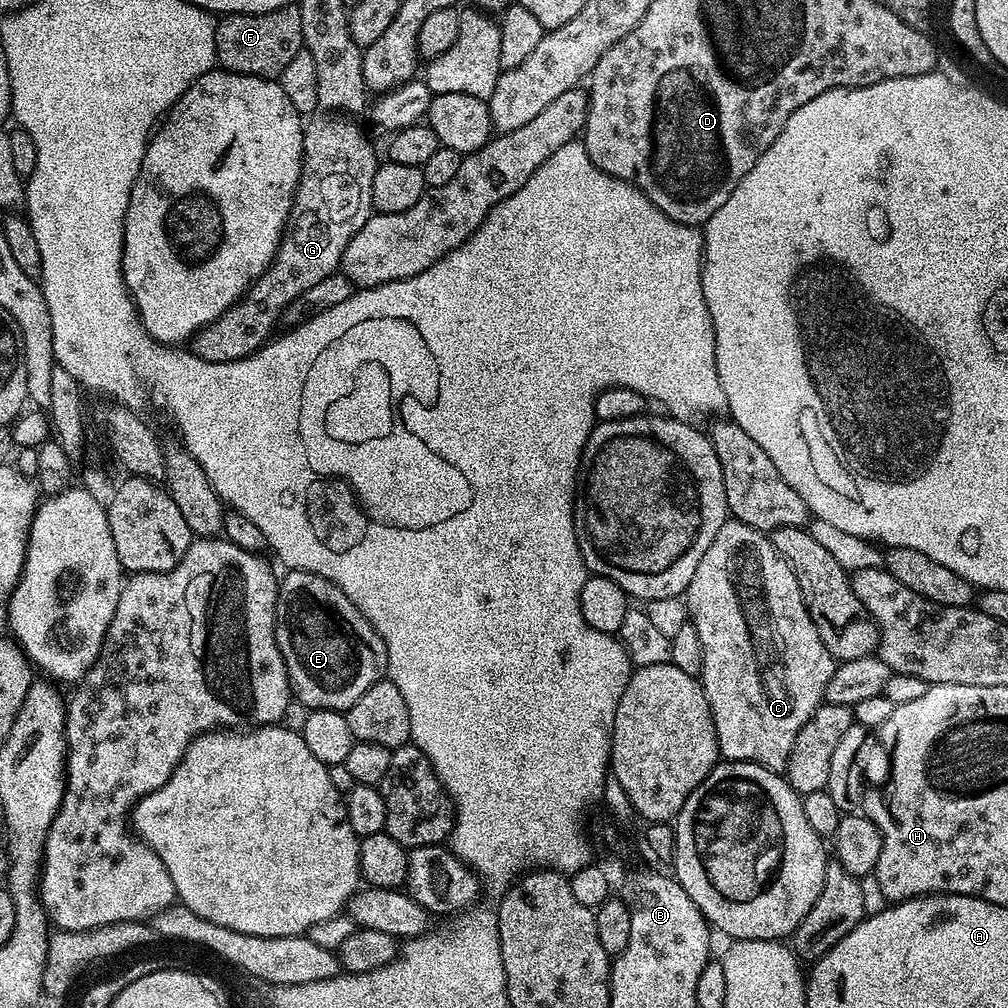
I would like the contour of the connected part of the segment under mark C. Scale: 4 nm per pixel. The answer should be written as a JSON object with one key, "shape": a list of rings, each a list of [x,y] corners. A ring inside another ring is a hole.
{"shape":[[[729,518],[722,526],[722,530],[718,530],[714,542],[710,542],[710,550],[706,550],[706,554],[702,554],[702,562],[698,562],[698,570],[694,570],[694,578],[690,578],[686,603],[687,619],[694,626],[694,630],[698,630],[698,638],[702,642],[704,665],[698,679],[704,688],[706,702],[710,706],[721,757],[725,761],[745,760],[748,764],[760,764],[772,772],[783,773],[788,766],[794,738],[798,738],[798,730],[802,730],[802,726],[806,726],[806,722],[820,707],[824,700],[826,686],[838,663],[830,654],[830,650],[826,650],[826,642],[822,642],[822,634],[818,634],[818,626],[814,626],[814,622],[806,610],[806,602],[802,598],[802,590],[798,586],[796,573],[778,554],[778,550],[774,550],[771,539],[765,533],[746,526],[741,520]]]}

